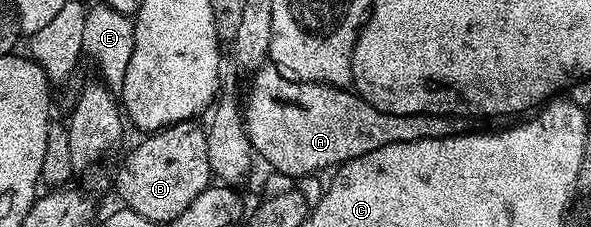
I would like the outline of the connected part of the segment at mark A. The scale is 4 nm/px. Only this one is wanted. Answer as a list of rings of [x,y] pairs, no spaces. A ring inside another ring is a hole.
[[[262,66],[252,73],[249,97],[243,100],[245,130],[252,151],[270,164],[274,173],[309,178],[324,168],[336,169],[379,146],[456,136],[466,131],[464,119],[435,114],[396,116],[375,110],[356,91],[294,80],[276,66]]]

